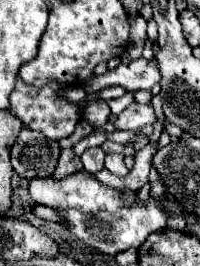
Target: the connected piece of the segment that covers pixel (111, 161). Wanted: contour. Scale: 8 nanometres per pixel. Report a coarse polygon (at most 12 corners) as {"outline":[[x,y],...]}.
{"outline":[[106,154],[106,170],[126,176],[124,154]]}

